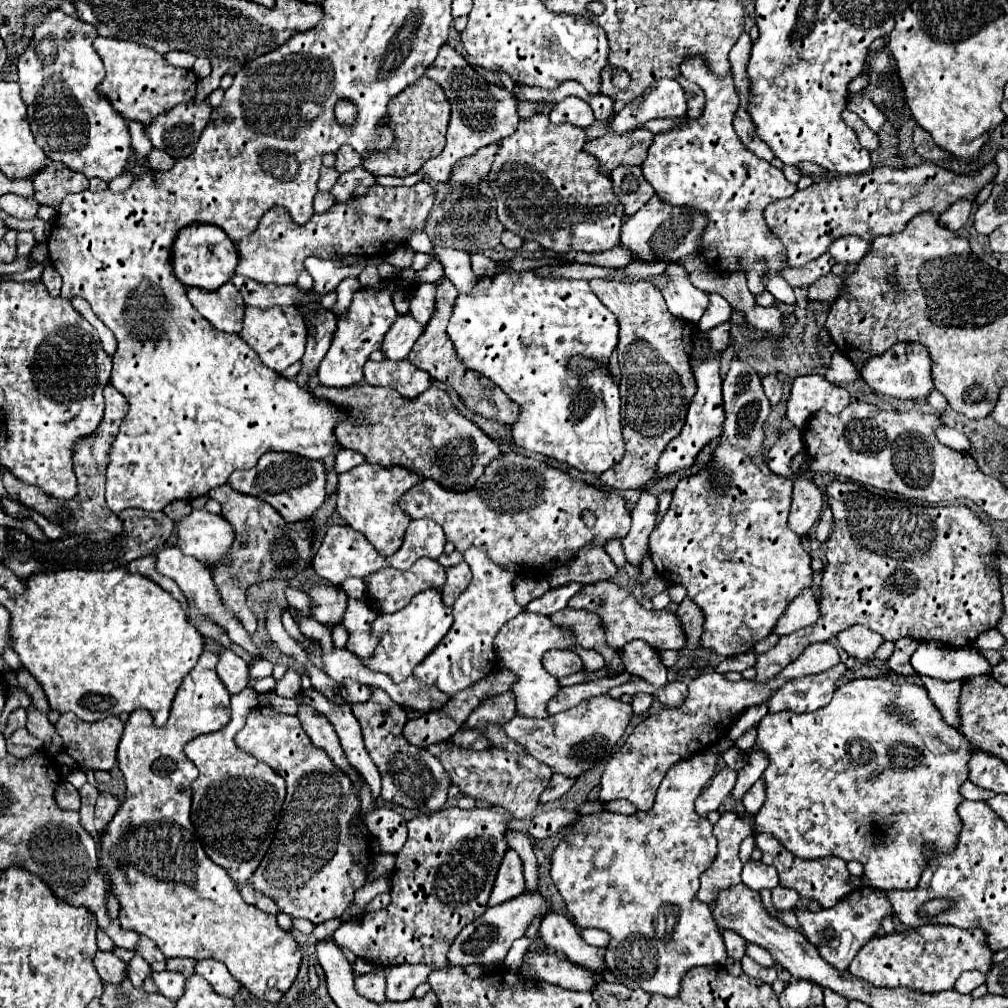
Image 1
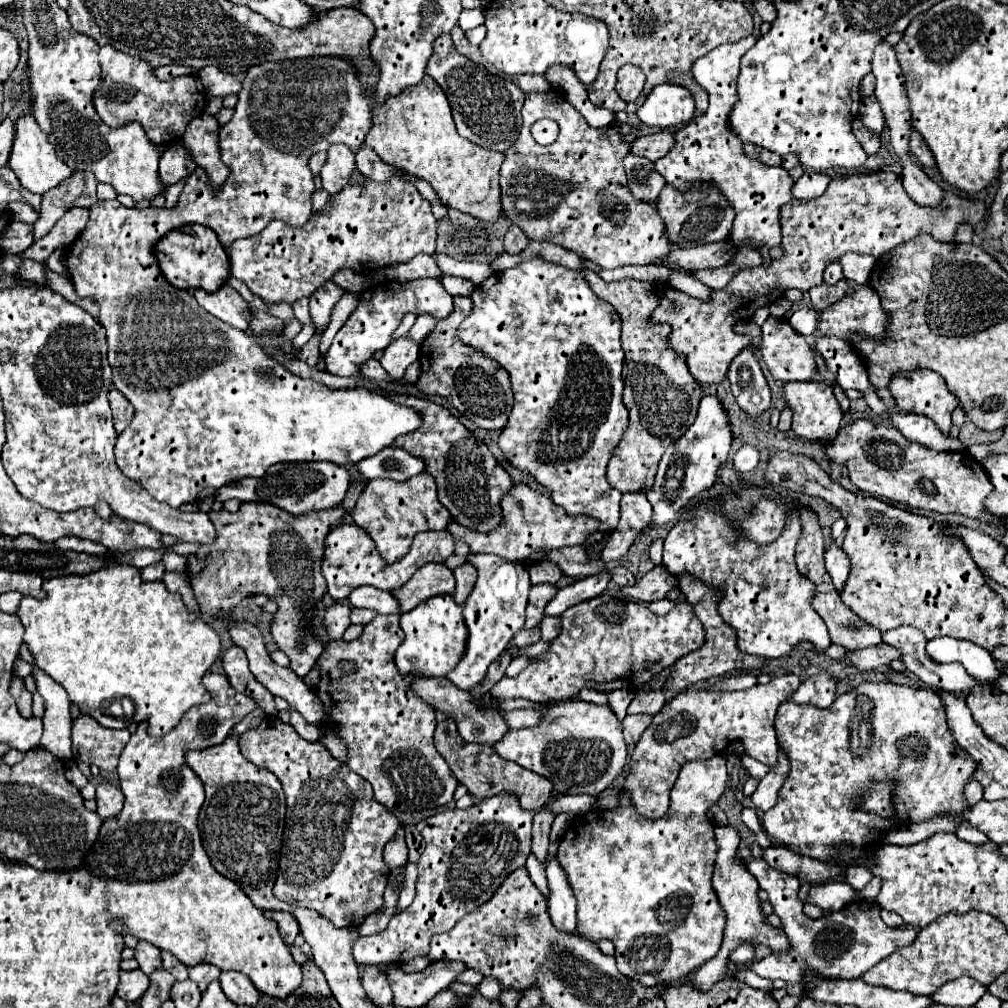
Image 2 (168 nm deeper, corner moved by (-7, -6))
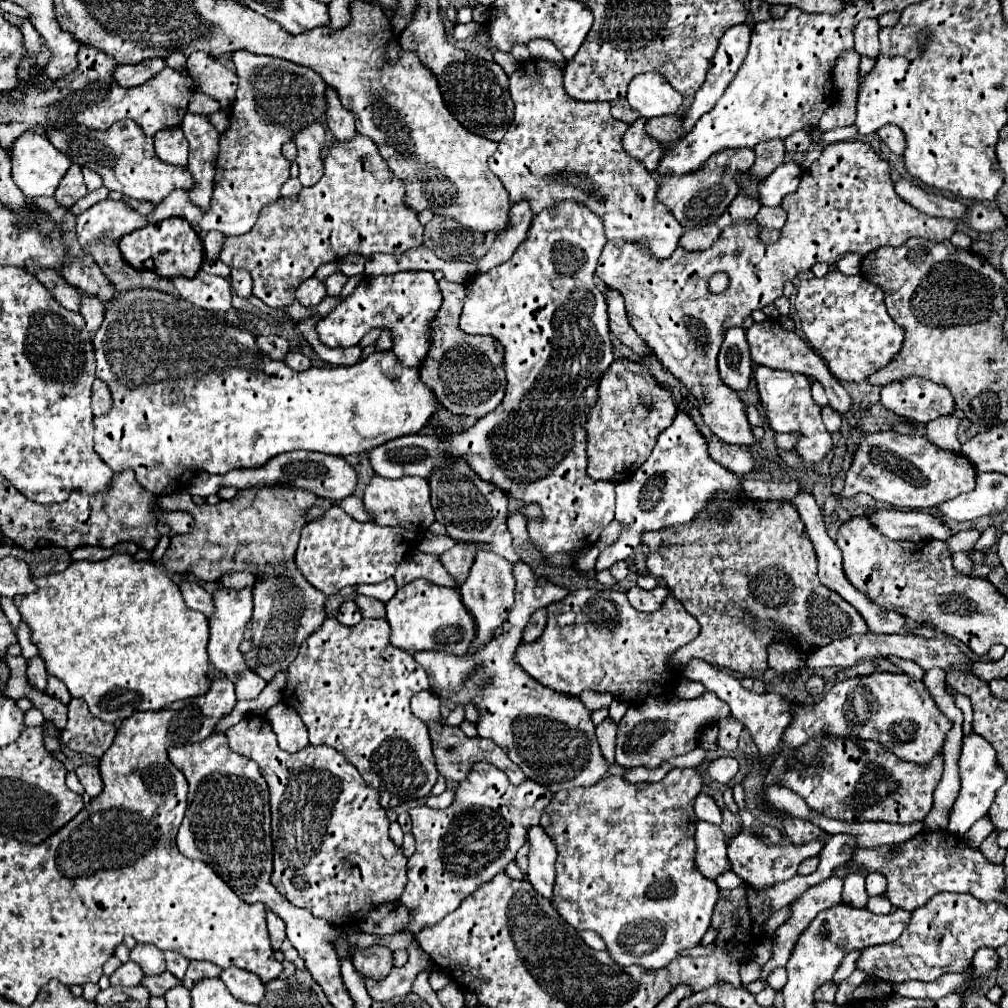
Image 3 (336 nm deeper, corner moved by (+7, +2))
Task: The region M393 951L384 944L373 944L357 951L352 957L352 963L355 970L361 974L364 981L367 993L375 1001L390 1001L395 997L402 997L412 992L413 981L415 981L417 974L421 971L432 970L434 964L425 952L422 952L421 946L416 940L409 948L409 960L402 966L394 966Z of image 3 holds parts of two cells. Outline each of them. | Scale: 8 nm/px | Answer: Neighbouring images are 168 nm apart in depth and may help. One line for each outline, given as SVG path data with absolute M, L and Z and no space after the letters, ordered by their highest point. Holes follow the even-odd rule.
M416 940L409 948L409 960L402 966L394 966L385 978L362 978L367 993L375 1001L390 1001L395 997L402 997L412 992L413 981L421 971L432 970L434 964Z
M373 944L357 951L352 957L355 970L362 978L385 978L394 967L393 951L384 944Z

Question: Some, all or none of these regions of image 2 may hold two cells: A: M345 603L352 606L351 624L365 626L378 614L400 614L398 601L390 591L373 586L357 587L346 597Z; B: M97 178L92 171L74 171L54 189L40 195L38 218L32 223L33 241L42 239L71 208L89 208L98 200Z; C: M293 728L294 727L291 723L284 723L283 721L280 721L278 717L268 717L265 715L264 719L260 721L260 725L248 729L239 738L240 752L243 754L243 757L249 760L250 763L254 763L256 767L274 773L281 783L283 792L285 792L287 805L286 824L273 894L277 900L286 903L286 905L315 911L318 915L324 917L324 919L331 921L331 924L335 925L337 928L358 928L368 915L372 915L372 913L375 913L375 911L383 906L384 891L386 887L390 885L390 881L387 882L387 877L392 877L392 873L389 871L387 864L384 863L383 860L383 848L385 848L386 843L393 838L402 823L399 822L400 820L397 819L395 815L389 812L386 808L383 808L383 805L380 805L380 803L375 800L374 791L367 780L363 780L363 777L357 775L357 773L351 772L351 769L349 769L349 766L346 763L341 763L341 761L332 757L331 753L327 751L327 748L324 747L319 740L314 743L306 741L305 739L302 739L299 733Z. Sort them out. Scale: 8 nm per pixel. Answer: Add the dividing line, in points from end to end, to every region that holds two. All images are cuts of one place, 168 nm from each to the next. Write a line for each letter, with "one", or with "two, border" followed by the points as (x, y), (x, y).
A: two, border (352, 608), (368, 608), (378, 613)
B: one
C: one

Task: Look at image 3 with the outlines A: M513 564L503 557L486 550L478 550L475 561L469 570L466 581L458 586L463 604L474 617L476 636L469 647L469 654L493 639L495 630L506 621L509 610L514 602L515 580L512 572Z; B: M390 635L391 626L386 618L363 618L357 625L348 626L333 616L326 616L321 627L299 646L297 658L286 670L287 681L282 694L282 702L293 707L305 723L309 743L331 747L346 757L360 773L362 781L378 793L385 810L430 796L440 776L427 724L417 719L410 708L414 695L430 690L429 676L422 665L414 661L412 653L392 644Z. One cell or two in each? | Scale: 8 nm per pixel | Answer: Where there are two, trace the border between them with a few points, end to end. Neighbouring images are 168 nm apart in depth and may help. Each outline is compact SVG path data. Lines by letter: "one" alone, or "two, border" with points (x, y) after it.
A: one
B: one

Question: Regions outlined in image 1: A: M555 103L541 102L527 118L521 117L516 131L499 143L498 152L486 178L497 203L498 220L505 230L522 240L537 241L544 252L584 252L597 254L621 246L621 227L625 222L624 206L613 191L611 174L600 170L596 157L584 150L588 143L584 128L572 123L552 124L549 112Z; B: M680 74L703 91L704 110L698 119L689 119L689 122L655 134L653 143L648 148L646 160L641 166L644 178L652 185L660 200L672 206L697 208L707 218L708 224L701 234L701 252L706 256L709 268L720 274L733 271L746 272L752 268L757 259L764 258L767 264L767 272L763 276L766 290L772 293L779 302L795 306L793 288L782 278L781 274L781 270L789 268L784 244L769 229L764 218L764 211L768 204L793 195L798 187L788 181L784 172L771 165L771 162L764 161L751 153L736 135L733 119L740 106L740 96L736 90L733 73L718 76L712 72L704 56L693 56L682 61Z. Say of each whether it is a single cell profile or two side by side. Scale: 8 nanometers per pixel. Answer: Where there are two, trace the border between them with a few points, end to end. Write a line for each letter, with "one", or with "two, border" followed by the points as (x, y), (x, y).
A: one
B: one

